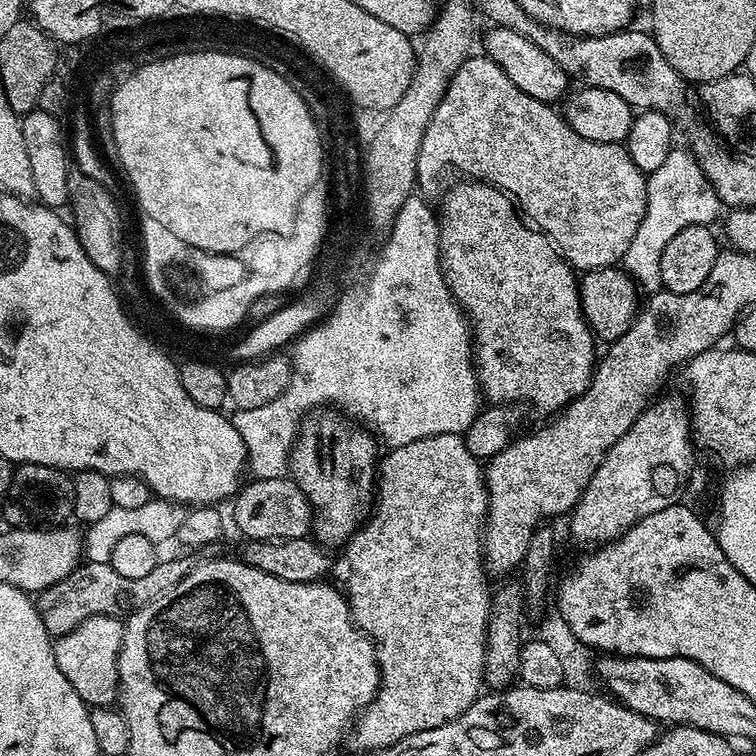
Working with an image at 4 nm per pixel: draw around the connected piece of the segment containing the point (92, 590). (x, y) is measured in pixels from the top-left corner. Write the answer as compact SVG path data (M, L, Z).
M180 556L177 560L161 559L154 566L154 570L150 570L150 574L145 574L142 578L125 578L112 568L111 563L81 563L66 578L62 578L62 582L54 582L54 586L39 593L35 601L38 618L44 623L47 635L59 638L70 634L70 630L86 622L86 618L127 617L175 586L191 570L193 563L193 557L188 556Z

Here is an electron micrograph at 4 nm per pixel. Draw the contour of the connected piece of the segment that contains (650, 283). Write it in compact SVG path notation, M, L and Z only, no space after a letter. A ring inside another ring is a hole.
M673 147L658 169L649 173L647 181L646 214L634 234L634 240L627 247L622 266L637 285L643 291L646 290L645 293L651 294L663 287L661 260L668 242L686 226L714 223L718 212L721 213L722 205L695 156L685 147Z

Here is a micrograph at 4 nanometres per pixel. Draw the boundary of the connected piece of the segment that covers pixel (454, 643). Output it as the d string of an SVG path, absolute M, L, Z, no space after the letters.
M434 434L392 448L385 456L383 453L378 464L374 507L346 544L348 609L357 628L368 633L376 647L380 667L380 689L350 728L352 744L360 754L394 746L394 742L422 730L434 730L434 726L458 718L481 695L486 622L492 605L482 543L487 518L484 468L470 454L463 435Z

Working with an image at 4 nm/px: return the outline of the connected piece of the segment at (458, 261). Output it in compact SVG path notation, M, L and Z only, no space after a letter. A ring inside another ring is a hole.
M483 182L460 183L464 184L454 185L445 194L440 208L438 204L440 268L444 271L446 286L452 297L460 303L460 309L463 310L472 333L472 354L476 365L476 378L480 381L483 399L496 406L516 406L516 403L521 400L524 404L533 404L540 412L559 413L588 389L588 383L591 382L593 371L598 363L598 351L596 352L598 344L588 326L588 320L584 316L584 307L580 305L580 282L577 269L573 268L560 255L552 241L543 232L525 223L512 197L507 192L501 192L494 185Z

